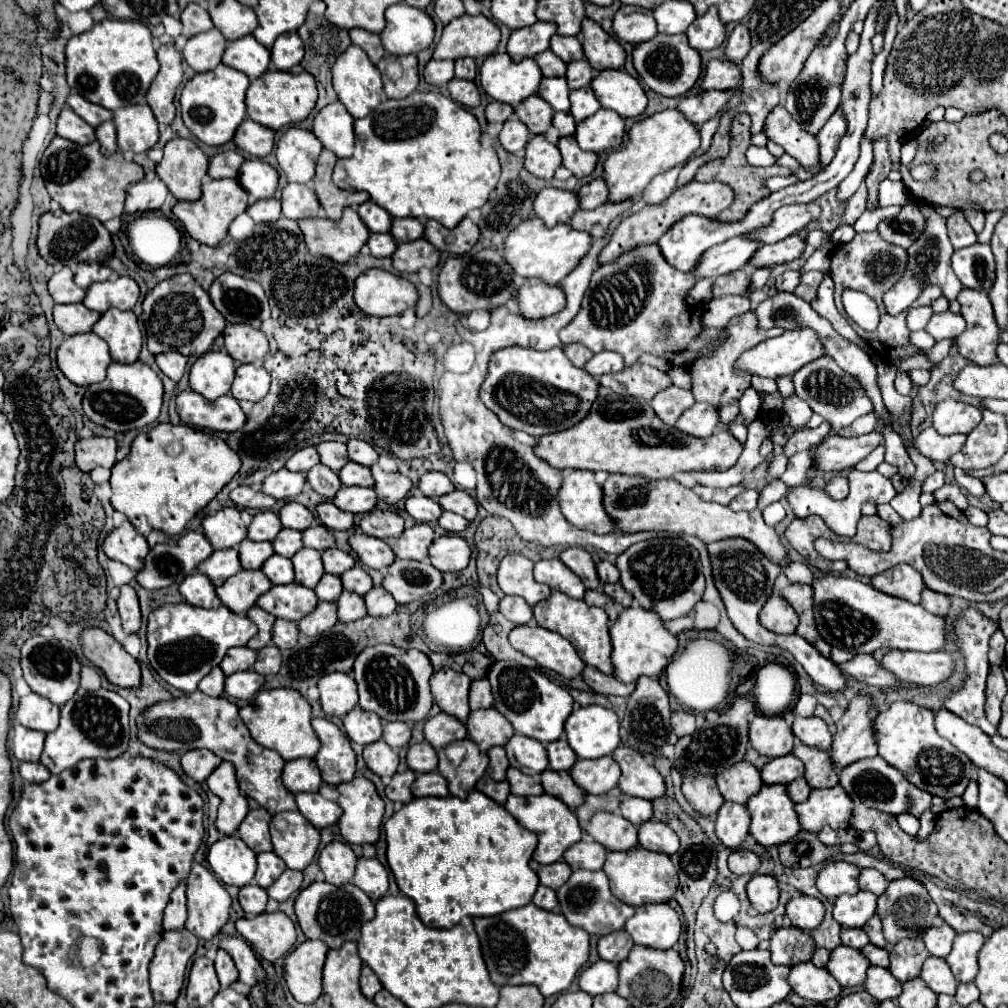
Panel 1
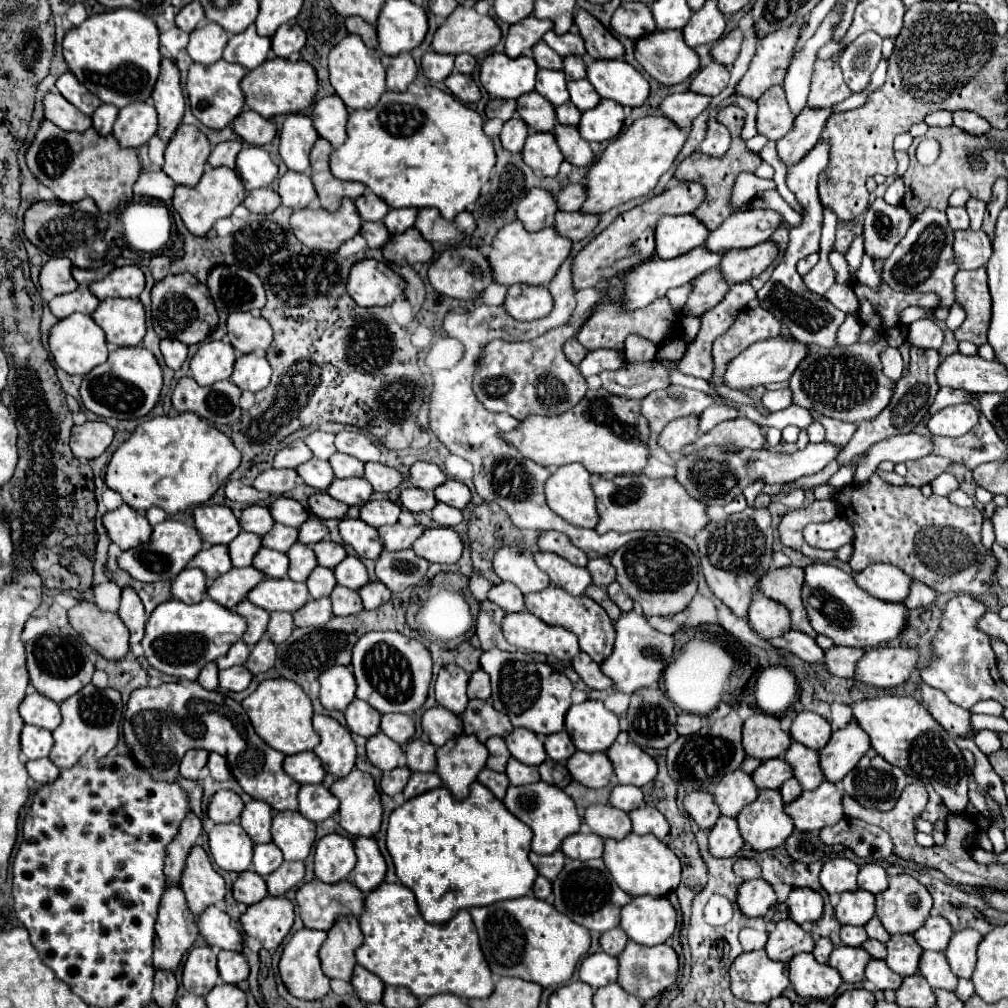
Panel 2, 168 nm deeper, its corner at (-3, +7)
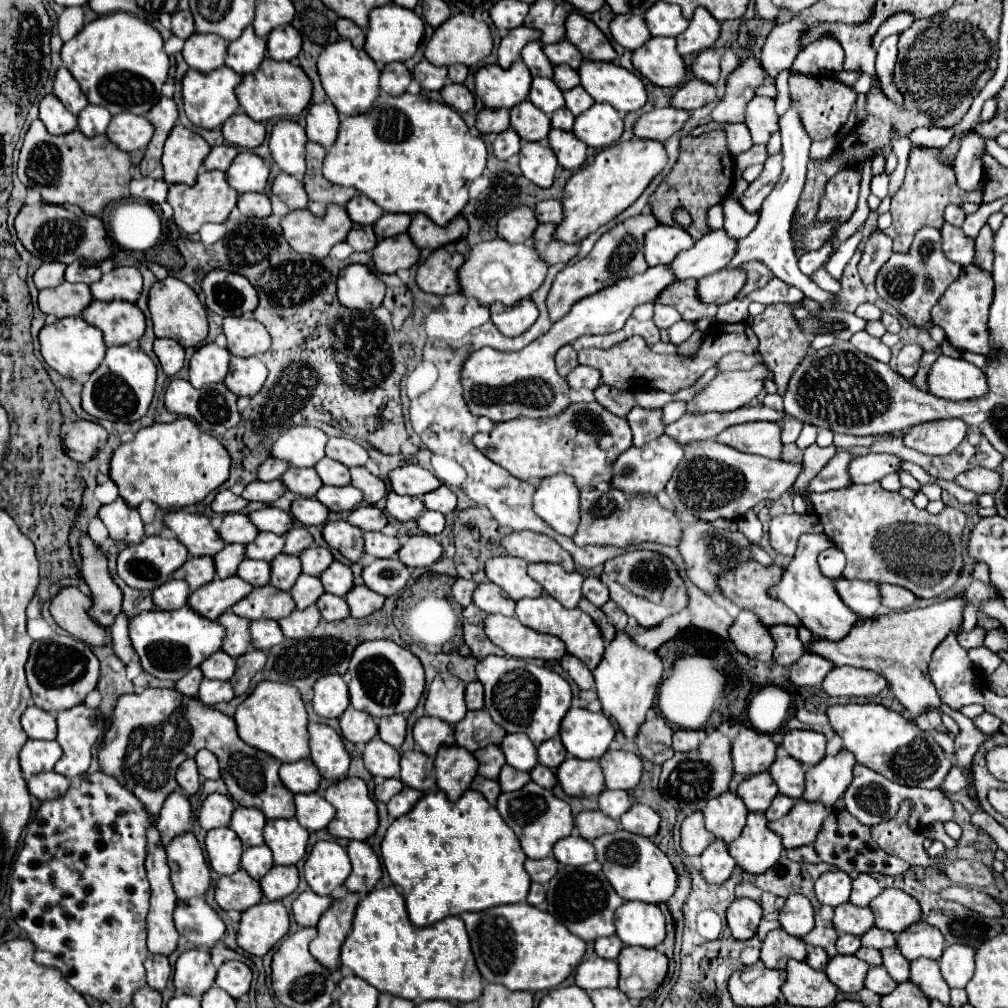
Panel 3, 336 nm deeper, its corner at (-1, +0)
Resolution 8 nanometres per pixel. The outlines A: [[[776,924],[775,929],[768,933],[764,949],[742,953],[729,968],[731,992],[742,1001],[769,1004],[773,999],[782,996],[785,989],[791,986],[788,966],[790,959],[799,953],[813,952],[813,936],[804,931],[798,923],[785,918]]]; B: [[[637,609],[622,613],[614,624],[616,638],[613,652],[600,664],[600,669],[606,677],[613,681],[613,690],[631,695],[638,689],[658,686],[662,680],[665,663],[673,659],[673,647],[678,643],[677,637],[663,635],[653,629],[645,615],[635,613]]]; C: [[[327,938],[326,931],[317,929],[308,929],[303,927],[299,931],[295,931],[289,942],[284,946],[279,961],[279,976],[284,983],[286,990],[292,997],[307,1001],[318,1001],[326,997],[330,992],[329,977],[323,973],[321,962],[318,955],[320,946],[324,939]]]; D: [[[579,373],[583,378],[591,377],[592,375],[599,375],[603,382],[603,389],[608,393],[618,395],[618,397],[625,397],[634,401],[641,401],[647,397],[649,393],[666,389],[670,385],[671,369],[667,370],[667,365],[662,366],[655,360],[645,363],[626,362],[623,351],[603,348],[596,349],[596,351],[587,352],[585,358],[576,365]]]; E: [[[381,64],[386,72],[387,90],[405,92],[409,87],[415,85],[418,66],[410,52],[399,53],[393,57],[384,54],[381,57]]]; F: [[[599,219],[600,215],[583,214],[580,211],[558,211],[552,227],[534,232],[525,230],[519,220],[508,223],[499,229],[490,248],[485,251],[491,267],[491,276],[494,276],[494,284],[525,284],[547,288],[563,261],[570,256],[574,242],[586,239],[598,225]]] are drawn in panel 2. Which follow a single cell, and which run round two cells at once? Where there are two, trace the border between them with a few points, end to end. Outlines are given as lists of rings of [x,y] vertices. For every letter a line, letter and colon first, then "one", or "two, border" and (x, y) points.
A: two, border (764, 949), (770, 958), (787, 963)
B: one
C: one
D: two, border (626, 362), (616, 369), (605, 369), (597, 374)
E: one
F: two, border (551, 227), (560, 236), (566, 237), (573, 242)

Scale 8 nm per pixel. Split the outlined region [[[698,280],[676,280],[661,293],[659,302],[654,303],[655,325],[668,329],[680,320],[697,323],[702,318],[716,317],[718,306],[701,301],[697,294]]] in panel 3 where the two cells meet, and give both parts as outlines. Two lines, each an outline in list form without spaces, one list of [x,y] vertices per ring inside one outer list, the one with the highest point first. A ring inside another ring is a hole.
[[[676,280],[661,293],[659,302],[673,306],[683,320],[697,323],[702,318],[716,317],[718,306],[701,301],[697,294],[698,280]]]
[[[656,302],[654,305],[654,318],[655,325],[660,329],[668,329],[673,326],[676,322],[682,320],[682,316],[673,306],[661,304]]]

